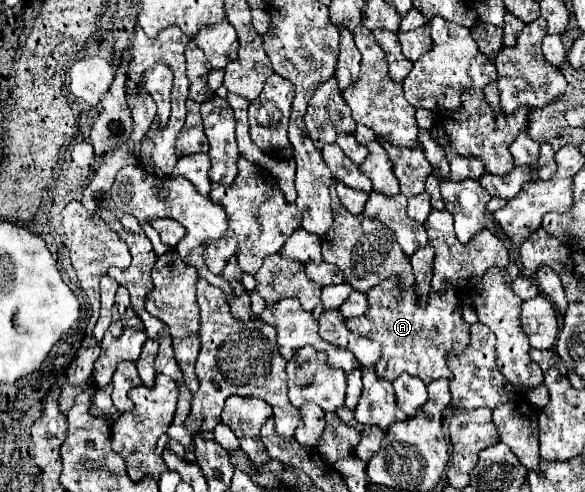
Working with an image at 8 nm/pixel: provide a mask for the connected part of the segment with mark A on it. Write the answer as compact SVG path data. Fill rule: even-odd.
M398 277L382 281L368 291L370 309L362 317L346 319L346 327L358 335L376 339L382 345L382 357L376 363L376 373L382 379L394 381L402 371L420 377L426 385L440 377L452 379L446 365L446 353L454 349L458 355L470 339L470 325L462 319L462 301L452 285L432 291L426 305L420 307L414 289L400 289Z

